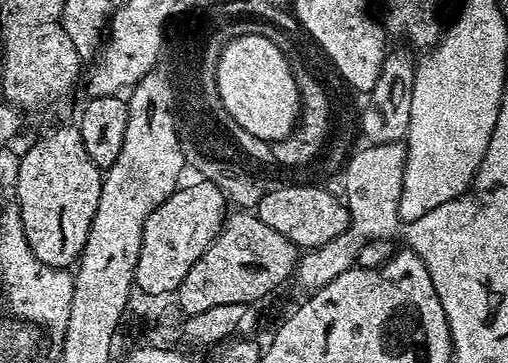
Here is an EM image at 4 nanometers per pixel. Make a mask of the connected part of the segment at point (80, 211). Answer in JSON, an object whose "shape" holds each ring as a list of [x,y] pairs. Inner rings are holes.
{"shape":[[[75,126],[57,128],[20,153],[16,211],[35,257],[49,267],[72,269],[81,259],[95,210],[99,210],[102,169],[91,162]]]}

